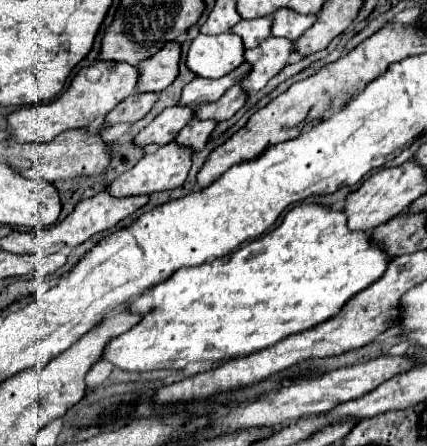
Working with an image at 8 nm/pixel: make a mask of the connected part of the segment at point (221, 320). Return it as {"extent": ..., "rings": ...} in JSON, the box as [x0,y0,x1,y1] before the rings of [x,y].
{"extent":[101,203,389,371],"rings":[[[299,203],[295,205],[291,211],[287,211],[283,223],[279,227],[275,227],[273,231],[265,233],[263,237],[243,245],[241,249],[237,249],[235,253],[231,253],[225,259],[219,261],[211,261],[211,263],[203,263],[199,267],[187,267],[187,279],[183,279],[183,269],[175,271],[169,279],[165,279],[163,283],[155,285],[153,289],[149,289],[147,293],[139,295],[137,299],[133,299],[133,303],[127,303],[127,311],[141,315],[141,321],[137,325],[131,327],[131,331],[125,331],[117,337],[113,337],[107,343],[107,349],[103,351],[101,359],[109,361],[113,367],[119,367],[123,371],[155,371],[155,369],[183,369],[187,363],[195,363],[195,361],[221,361],[221,359],[235,359],[235,357],[243,357],[243,355],[251,355],[259,349],[271,347],[273,343],[285,339],[287,335],[311,329],[315,325],[319,325],[321,321],[329,319],[331,315],[337,315],[343,307],[343,303],[347,299],[351,299],[355,293],[363,291],[365,287],[369,287],[375,279],[379,279],[385,269],[389,265],[389,257],[375,245],[371,245],[371,237],[363,231],[349,231],[347,229],[347,219],[343,215],[343,211],[329,211],[323,205],[311,205],[311,203]]]}

